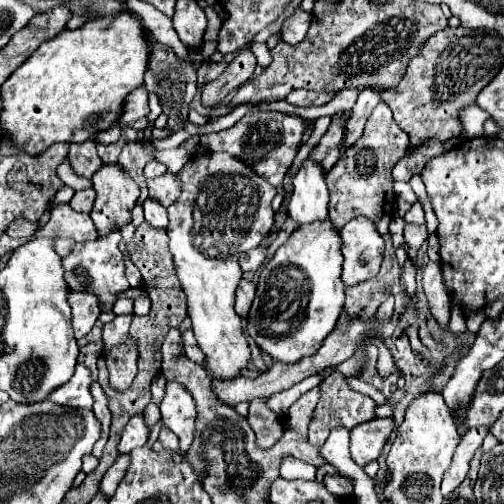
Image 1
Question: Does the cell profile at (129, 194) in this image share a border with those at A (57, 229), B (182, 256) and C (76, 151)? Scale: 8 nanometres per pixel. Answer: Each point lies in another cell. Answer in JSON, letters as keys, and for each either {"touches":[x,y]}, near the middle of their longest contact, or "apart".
{"A":{"touches":[94,224]},"B":"apart","C":{"touches":[96,171]}}

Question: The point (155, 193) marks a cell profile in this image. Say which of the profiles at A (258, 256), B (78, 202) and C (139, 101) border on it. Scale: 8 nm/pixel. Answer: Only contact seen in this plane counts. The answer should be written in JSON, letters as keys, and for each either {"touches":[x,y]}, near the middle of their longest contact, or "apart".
{"A":"apart","B":"apart","C":"apart"}

